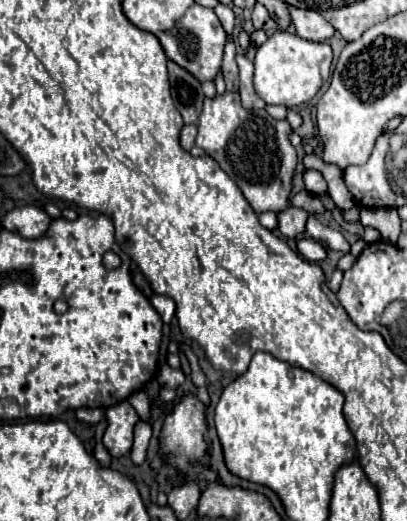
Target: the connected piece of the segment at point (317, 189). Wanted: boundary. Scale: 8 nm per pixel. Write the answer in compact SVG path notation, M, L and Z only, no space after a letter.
M306 170L306 174L304 174L304 184L306 184L306 190L312 192L312 194L326 194L326 192L328 192L326 180L324 180L322 174L316 172L316 170Z

